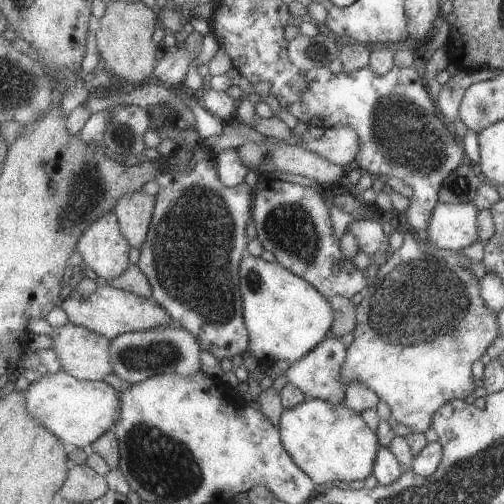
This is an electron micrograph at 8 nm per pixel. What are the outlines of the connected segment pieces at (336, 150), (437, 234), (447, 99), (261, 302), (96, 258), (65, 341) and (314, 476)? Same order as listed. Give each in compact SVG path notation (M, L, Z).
M350 126L327 128L319 139L315 139L308 131L298 136L300 138L298 144L304 150L318 154L326 158L328 162L345 168L352 167L354 158L358 154L358 148L360 148L358 134Z
M438 203L426 228L430 244L446 250L462 250L480 240L476 204Z
M482 69L481 71L460 71L456 76L442 85L439 95L434 98L437 110L447 122L455 122L459 119L459 110L464 93L471 84L476 84L487 78L499 76L498 69Z
M246 252L239 264L238 276L243 319L250 338L249 352L264 365L272 368L280 359L294 364L330 335L334 312L329 300L277 261L264 261Z
M114 211L106 212L96 222L92 222L92 226L86 228L86 232L78 238L76 246L83 258L82 264L91 269L98 278L104 278L107 281L114 280L124 274L129 267L128 252L130 252L131 246L121 231L120 221Z
M69 322L63 327L56 328L51 338L54 339L52 348L60 354L64 371L72 376L85 381L103 381L108 374L112 374L110 368L110 339L107 336L92 332L90 329Z
M320 399L304 400L298 406L284 410L278 420L278 432L282 446L290 454L290 458L318 485L333 486L337 480L348 483L366 480L372 473L376 452L381 447L376 431L368 427L361 413L346 405L330 406Z

